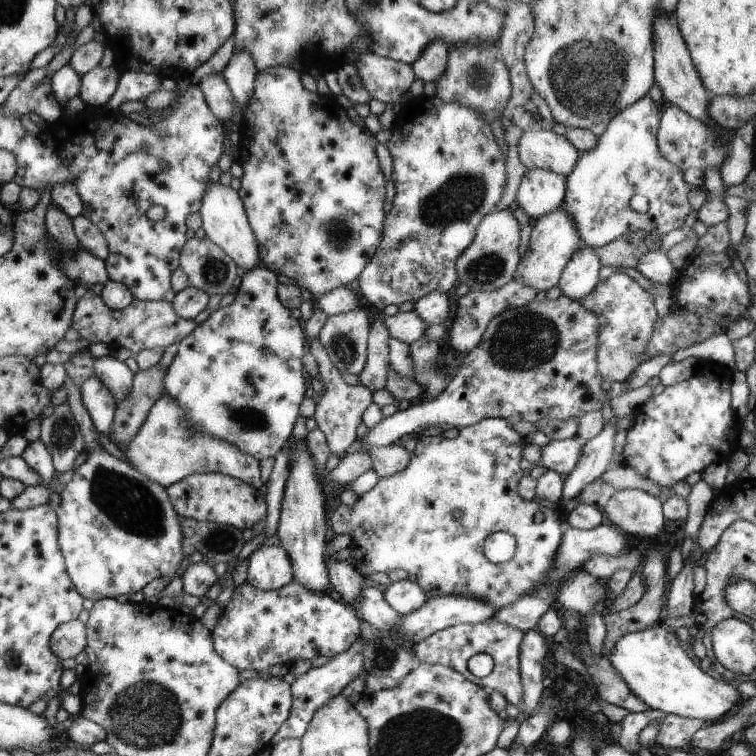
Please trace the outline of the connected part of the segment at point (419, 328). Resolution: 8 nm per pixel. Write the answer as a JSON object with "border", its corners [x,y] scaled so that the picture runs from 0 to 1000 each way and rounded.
{"border":[[[548,410],[542,413],[526,411],[520,418],[511,418],[508,429],[517,447],[541,456],[558,447],[562,437],[566,435],[566,430]]]}

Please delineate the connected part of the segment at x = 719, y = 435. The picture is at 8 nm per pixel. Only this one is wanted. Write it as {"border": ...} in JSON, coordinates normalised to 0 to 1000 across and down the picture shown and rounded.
{"border":[[[921,492],[913,503],[882,511],[874,521],[861,524],[839,545],[839,562],[828,574],[819,610],[839,619],[847,630],[858,632],[873,644],[888,646],[917,624],[950,612],[963,612],[976,593],[981,567],[966,534],[966,505],[958,495]]]}

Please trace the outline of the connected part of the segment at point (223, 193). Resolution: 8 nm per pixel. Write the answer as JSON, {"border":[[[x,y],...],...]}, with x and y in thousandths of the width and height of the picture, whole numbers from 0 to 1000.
{"border":[[[278,241],[275,254],[266,265],[265,286],[269,291],[267,302],[271,312],[283,319],[291,328],[298,329],[308,341],[321,360],[341,353],[344,341],[344,323],[331,296],[328,280],[317,254],[304,245],[294,245],[291,241]]]}

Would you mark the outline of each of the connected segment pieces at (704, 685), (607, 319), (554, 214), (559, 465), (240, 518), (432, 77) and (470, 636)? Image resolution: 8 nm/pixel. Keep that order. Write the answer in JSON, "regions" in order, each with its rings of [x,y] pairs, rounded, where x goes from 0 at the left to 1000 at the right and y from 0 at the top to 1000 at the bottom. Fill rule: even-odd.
{"regions":[[[[877,824],[827,839],[803,869],[845,925],[853,926],[861,938],[876,939],[882,946],[948,956],[979,926],[974,907],[963,901],[944,899],[940,893],[929,889],[899,854],[892,835]]],[[[813,358],[803,370],[791,372],[787,380],[765,398],[776,409],[790,415],[795,437],[791,447],[790,481],[796,497],[808,505],[827,505],[833,495],[854,476],[853,466],[858,450],[862,448],[869,429],[868,394],[857,388],[840,369],[827,361]]],[[[733,276],[728,283],[720,284],[709,292],[702,304],[697,332],[687,347],[680,369],[685,368],[685,370],[693,372],[697,377],[712,384],[712,386],[722,386],[741,373],[749,348],[753,347],[765,329],[772,325],[775,323],[772,323],[767,307],[762,302],[762,292],[747,276]]],[[[765,577],[729,582],[716,591],[714,611],[738,627],[751,627],[765,611],[770,598],[770,585]]],[[[257,626],[226,640],[221,649],[235,680],[261,689],[304,693],[321,702],[333,698],[354,680],[349,651],[294,626]]],[[[574,52],[553,79],[545,85],[548,95],[552,95],[552,102],[560,106],[561,111],[562,108],[577,108],[590,93],[594,62],[590,54]]],[[[648,820],[630,825],[608,824],[599,829],[577,835],[573,840],[557,847],[549,854],[549,868],[556,877],[582,877],[591,882],[598,882],[626,901],[627,905],[640,909],[647,915],[651,913],[663,915],[675,933],[680,933],[688,939],[690,919],[693,919],[693,906],[688,902],[688,854],[690,854],[693,844],[694,837],[668,823],[657,824],[653,820]],[[635,862],[648,865],[653,876],[652,886],[642,896],[630,896],[622,890],[619,885],[619,873],[622,873],[627,865]]]]}

